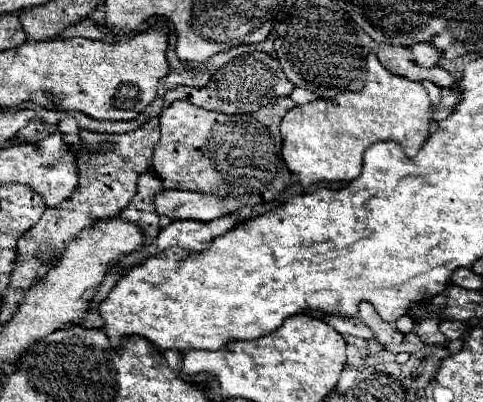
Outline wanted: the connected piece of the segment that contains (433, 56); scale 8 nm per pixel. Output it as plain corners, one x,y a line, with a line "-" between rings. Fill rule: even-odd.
423,42
423,44
415,44
413,50
413,56
415,56
415,62
423,68
433,68
437,66
437,62
441,60
441,52
431,44
431,42

